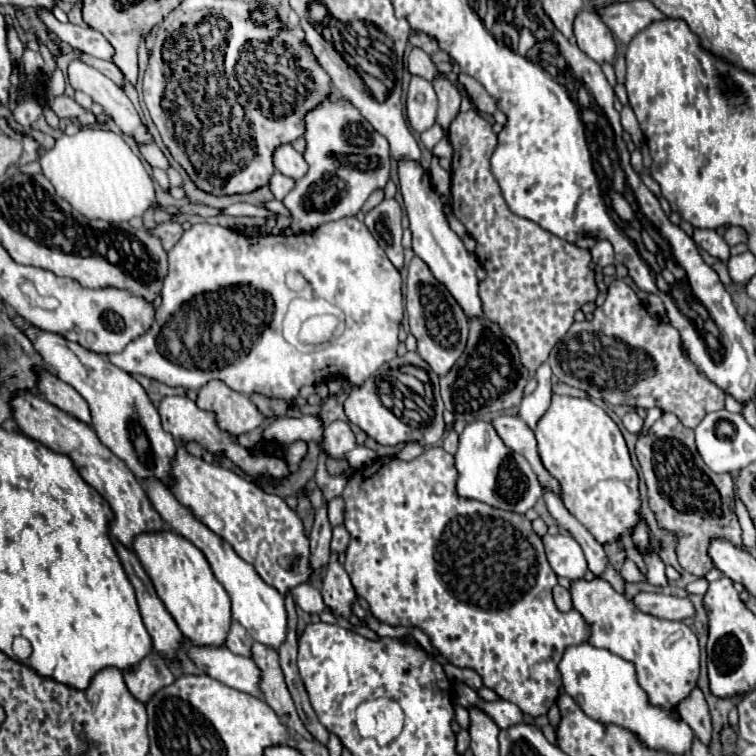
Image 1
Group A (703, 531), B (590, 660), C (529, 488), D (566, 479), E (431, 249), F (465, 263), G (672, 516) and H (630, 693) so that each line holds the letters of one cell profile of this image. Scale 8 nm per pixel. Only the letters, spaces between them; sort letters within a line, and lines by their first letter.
A G
B H
C
D
E F

